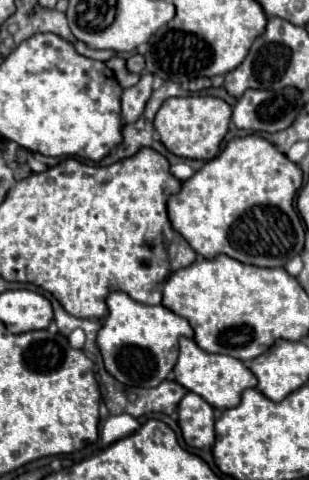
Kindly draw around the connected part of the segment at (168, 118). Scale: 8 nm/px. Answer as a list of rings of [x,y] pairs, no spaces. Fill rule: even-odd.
[[[190,95],[190,97],[172,97],[166,99],[156,113],[154,127],[160,133],[160,141],[178,157],[186,159],[204,159],[210,161],[218,155],[220,143],[228,131],[232,117],[232,107],[218,97],[202,97],[202,95]]]

